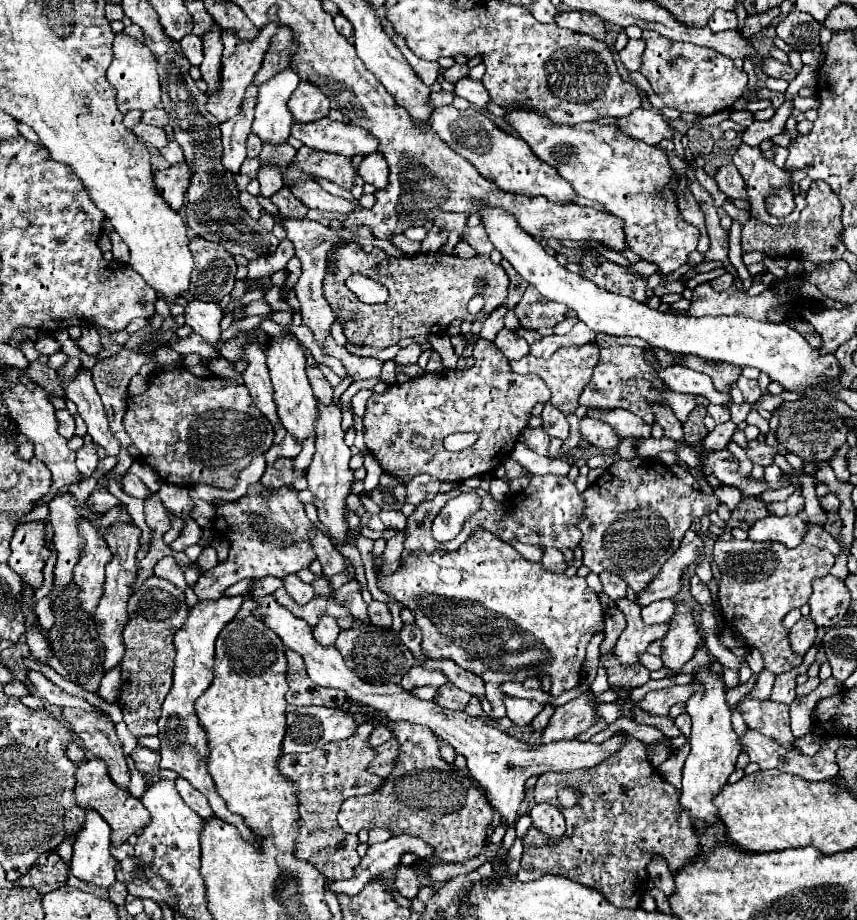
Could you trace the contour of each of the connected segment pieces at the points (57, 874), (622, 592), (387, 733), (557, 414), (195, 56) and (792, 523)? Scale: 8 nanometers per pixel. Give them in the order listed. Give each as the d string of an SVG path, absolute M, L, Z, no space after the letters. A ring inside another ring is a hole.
M46 851L38 857L36 865L30 867L28 873L24 873L16 885L18 887L36 887L38 893L48 893L58 889L60 885L66 883L68 877L64 877L64 865L68 865L68 873L70 873L70 861L64 861L58 851Z
M602 573L602 575L600 575L600 581L602 581L604 593L606 593L608 597L612 597L614 601L626 599L628 587L626 587L626 583L624 583L620 577L616 577L616 575L612 575L612 573Z
M378 725L378 727L374 727L374 731L372 731L372 735L370 735L370 743L372 743L374 747L378 747L378 745L390 741L390 739L394 739L394 733L392 733L392 729L390 729L388 725Z
M550 401L544 405L544 411L542 411L542 427L544 431L550 435L550 437L560 437L560 439L568 439L568 421L564 417L564 413L554 407Z
M188 33L182 41L180 41L182 53L186 55L186 59L190 61L192 66L199 67L203 60L203 47L201 39L198 39L194 33Z
M764 517L748 527L748 539L752 541L782 541L788 547L796 547L802 541L806 523L802 517Z

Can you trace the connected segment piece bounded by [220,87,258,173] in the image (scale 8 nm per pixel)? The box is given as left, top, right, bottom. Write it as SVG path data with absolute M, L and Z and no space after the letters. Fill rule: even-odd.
M248 87L246 89L246 97L244 97L244 105L240 109L240 115L220 123L220 131L222 131L222 145L224 145L224 155L222 155L222 163L228 171L238 173L242 161L246 159L246 137L252 131L252 121L254 121L254 105L256 105L256 87Z

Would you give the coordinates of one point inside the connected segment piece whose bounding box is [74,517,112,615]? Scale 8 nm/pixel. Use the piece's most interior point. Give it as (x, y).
(89, 572)

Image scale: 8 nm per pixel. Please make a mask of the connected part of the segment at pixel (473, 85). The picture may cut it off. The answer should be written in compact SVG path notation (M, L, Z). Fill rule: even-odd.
M464 77L464 79L460 79L454 87L456 87L454 93L456 93L458 97L468 99L472 105L486 107L486 105L490 103L490 95L488 95L488 91L484 89L484 85L482 85L480 81L474 81L474 79L470 79L470 77Z

